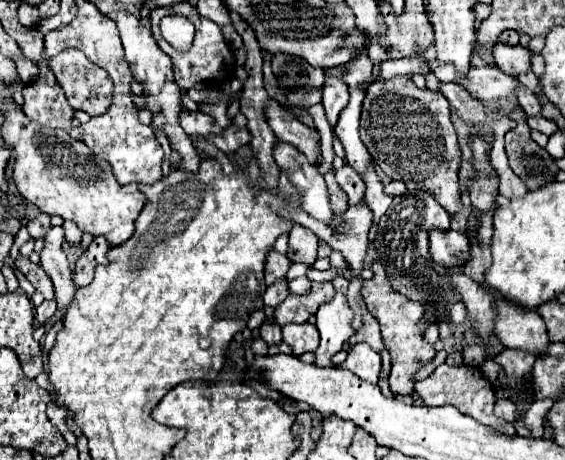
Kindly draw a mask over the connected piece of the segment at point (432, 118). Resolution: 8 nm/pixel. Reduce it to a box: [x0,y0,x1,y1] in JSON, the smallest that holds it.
[360,77,462,215]

